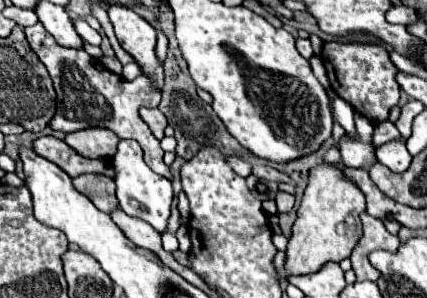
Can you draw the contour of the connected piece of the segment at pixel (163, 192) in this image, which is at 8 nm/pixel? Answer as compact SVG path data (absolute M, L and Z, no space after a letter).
M120 140L118 152L112 158L112 166L116 170L116 196L118 196L120 208L130 216L146 220L158 232L166 232L168 218L170 218L172 184L166 178L162 178L160 174L154 174L146 166L146 162L142 158L142 148L134 140Z

